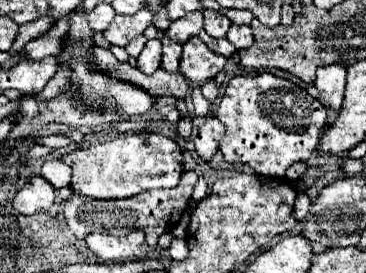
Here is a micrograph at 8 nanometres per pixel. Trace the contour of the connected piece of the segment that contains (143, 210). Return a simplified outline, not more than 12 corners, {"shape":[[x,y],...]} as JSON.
{"shape":[[198,181],[128,199],[72,195],[64,217],[78,239],[146,233],[150,249],[172,231]]}

